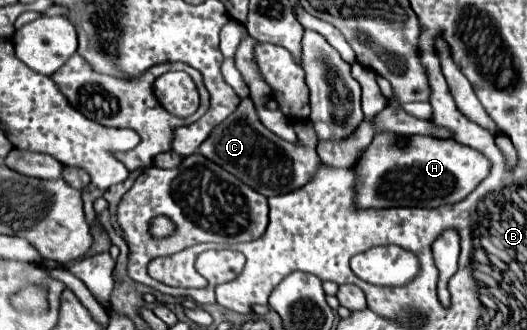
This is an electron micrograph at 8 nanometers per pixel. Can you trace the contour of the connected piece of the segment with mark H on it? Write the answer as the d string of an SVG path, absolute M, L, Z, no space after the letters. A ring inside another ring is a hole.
M377 132L373 142L361 156L357 170L357 188L355 188L355 206L357 208L391 208L391 206L419 206L419 208L437 208L443 204L453 204L463 200L475 190L475 186L489 176L491 162L475 148L459 144L455 140L439 140L431 136L407 136L405 144L399 144L397 138L403 138L395 132Z

